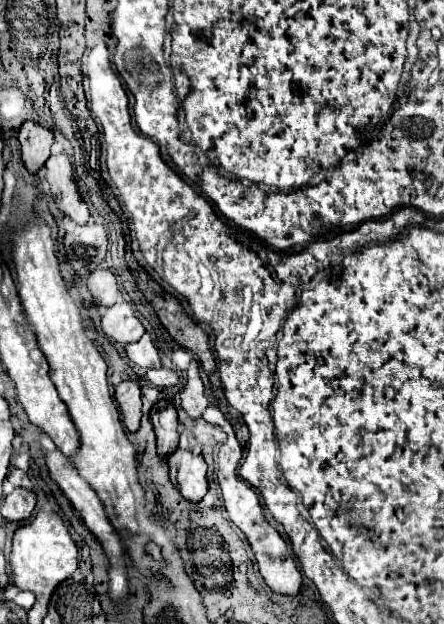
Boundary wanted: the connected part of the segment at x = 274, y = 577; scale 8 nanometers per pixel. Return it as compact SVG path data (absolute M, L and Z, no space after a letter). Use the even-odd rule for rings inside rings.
M208 406L206 412L202 414L202 418L206 422L214 422L216 426L220 426L228 440L226 444L220 448L218 452L218 484L222 488L222 496L224 496L224 506L226 506L226 512L230 516L230 520L246 534L250 546L252 546L252 552L258 560L258 566L260 566L260 574L264 576L266 584L276 592L276 594L284 594L284 596L296 596L300 594L300 586L302 586L302 574L300 570L296 568L296 562L294 562L294 556L290 554L290 546L286 544L286 540L266 522L264 518L264 512L262 512L262 506L258 502L258 496L254 494L252 486L248 486L246 482L242 482L238 476L236 476L236 468L238 468L238 462L242 458L242 448L236 440L236 434L234 434L234 428L230 426L230 422L222 416L222 412L216 408L216 406Z

